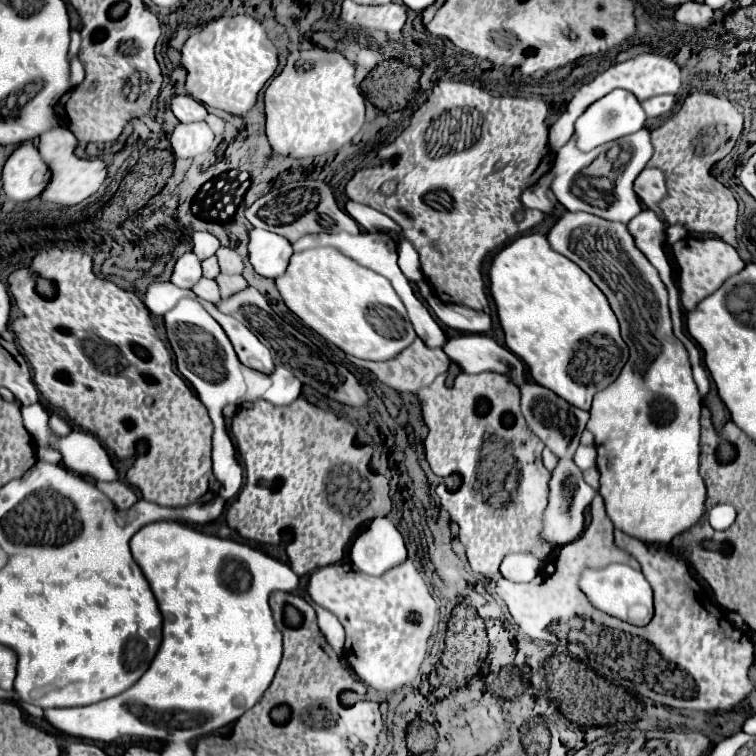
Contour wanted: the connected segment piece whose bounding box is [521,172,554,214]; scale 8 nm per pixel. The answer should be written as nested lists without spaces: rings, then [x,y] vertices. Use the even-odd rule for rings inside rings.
[[[547,172],[547,176],[543,176],[535,188],[529,188],[527,192],[523,192],[521,196],[523,206],[538,209],[544,214],[551,214],[554,206],[547,197],[549,182],[551,182],[551,172]]]

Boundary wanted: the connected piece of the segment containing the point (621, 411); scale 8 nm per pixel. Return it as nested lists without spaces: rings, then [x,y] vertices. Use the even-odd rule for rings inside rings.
[[[565,212],[565,214],[557,220],[557,224],[551,228],[551,232],[549,232],[547,238],[549,238],[549,244],[551,244],[551,248],[553,248],[555,252],[561,252],[561,254],[567,256],[569,260],[573,260],[577,266],[581,266],[581,268],[591,276],[591,280],[599,286],[599,290],[607,296],[607,300],[609,300],[615,316],[619,318],[621,336],[623,336],[623,340],[627,342],[629,352],[631,352],[631,356],[629,356],[627,364],[623,366],[619,378],[617,378],[611,386],[607,386],[605,390],[601,390],[601,392],[593,398],[593,406],[591,406],[591,410],[589,410],[591,418],[589,418],[589,422],[587,422],[587,430],[593,432],[593,436],[595,436],[595,448],[597,448],[597,454],[599,454],[599,458],[597,458],[597,468],[599,468],[599,472],[601,472],[601,496],[603,496],[603,500],[605,500],[607,514],[609,514],[609,518],[613,520],[615,528],[619,528],[619,530],[623,530],[623,532],[627,532],[627,534],[631,534],[631,536],[635,536],[635,538],[639,538],[639,540],[643,540],[643,542],[647,542],[647,544],[667,544],[667,542],[671,542],[671,538],[673,538],[675,534],[679,534],[679,532],[683,532],[685,528],[697,524],[701,518],[707,518],[709,524],[711,524],[715,530],[727,530],[727,528],[735,522],[735,516],[737,516],[735,508],[733,508],[733,506],[715,506],[711,512],[707,512],[707,508],[705,508],[705,482],[703,482],[703,478],[701,478],[699,474],[701,398],[699,398],[699,392],[697,392],[697,386],[695,386],[695,380],[693,380],[693,374],[691,374],[689,354],[687,354],[685,346],[683,346],[683,344],[675,338],[675,334],[673,334],[673,322],[671,322],[671,312],[669,312],[669,296],[667,296],[665,284],[663,284],[661,278],[659,278],[659,272],[657,272],[655,266],[647,260],[647,256],[645,256],[643,252],[639,252],[639,248],[635,246],[635,238],[627,232],[627,224],[623,224],[623,222],[611,222],[611,220],[605,220],[605,218],[587,214],[587,212],[575,212],[575,214],[573,214],[573,212]]]

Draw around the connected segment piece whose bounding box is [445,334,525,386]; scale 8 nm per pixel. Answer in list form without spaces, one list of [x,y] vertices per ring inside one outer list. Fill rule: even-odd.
[[[465,334],[465,338],[451,338],[447,342],[445,354],[469,374],[479,374],[485,370],[503,372],[509,374],[517,386],[521,386],[525,380],[523,362],[511,350],[499,346],[485,334]]]

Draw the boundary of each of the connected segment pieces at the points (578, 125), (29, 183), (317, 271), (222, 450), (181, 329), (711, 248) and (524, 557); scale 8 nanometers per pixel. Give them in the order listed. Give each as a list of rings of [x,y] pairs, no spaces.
[[[623,90],[609,92],[607,96],[603,96],[595,104],[591,104],[591,108],[587,108],[587,112],[583,116],[579,116],[579,120],[575,122],[577,146],[579,146],[579,150],[589,152],[591,148],[595,148],[599,144],[605,144],[605,142],[611,142],[611,140],[637,132],[639,128],[643,128],[643,122],[645,122],[645,112],[643,112],[639,100],[635,100],[635,96],[631,96],[631,92],[623,92]]]
[[[33,142],[17,146],[3,166],[3,192],[13,202],[27,202],[39,198],[49,182],[51,170],[41,160]]]
[[[335,248],[295,252],[285,276],[279,276],[275,284],[291,312],[349,356],[391,360],[417,338],[407,308],[391,282],[343,256]]]
[[[227,432],[215,434],[215,441],[212,441],[212,462],[215,478],[223,486],[218,495],[225,500],[232,499],[243,484],[243,468],[237,462],[235,445]]]
[[[181,300],[173,310],[169,310],[165,316],[165,328],[169,332],[171,348],[177,356],[177,368],[179,372],[191,382],[193,388],[197,388],[199,400],[207,406],[209,416],[217,428],[217,432],[223,428],[223,406],[227,404],[241,404],[247,394],[247,380],[245,380],[245,366],[239,362],[237,352],[227,338],[225,330],[219,326],[219,322],[213,320],[213,316],[195,300]]]
[[[687,236],[673,244],[673,256],[679,266],[679,288],[681,288],[681,302],[685,310],[695,310],[701,300],[711,296],[727,278],[737,274],[745,262],[737,254],[737,250],[721,238],[695,238]]]
[[[511,554],[503,560],[501,574],[513,582],[531,582],[543,564],[545,560],[539,560],[531,554]]]

